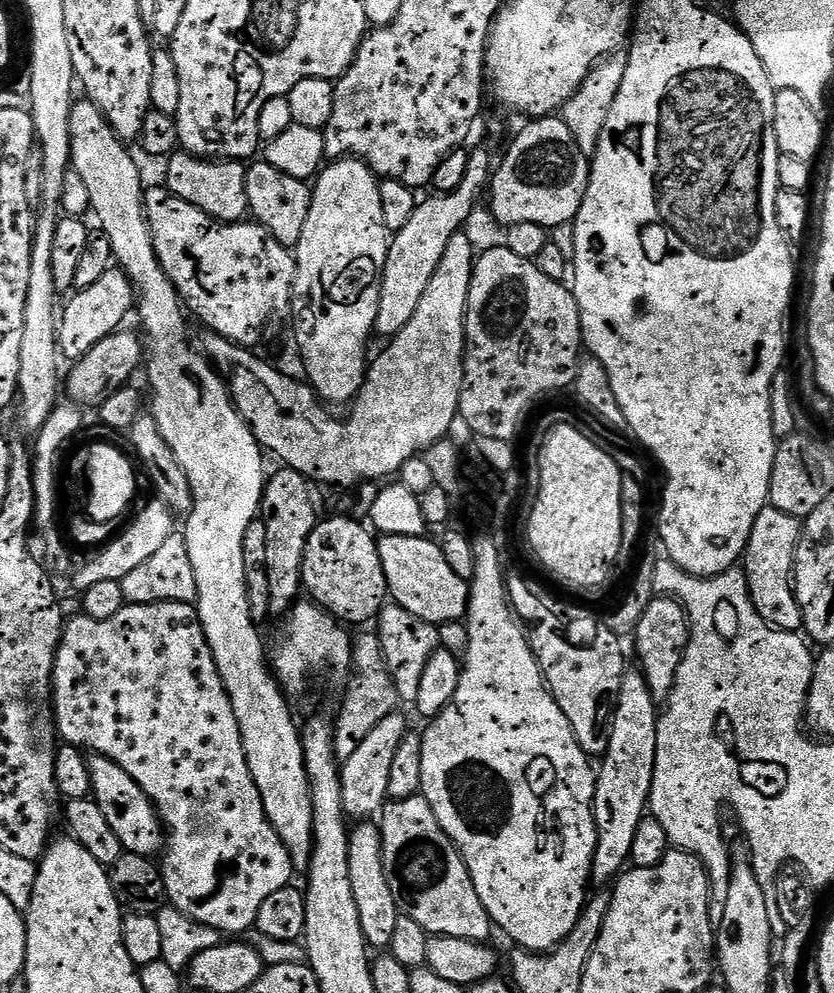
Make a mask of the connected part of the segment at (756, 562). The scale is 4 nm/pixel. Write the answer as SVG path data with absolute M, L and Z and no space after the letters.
M767 507L758 514L754 522L754 530L750 530L748 545L742 557L742 571L748 583L748 593L754 602L754 610L772 628L783 632L799 633L804 626L804 609L801 608L794 587L794 569L796 567L796 551L802 531L802 520L799 516L791 516L774 507Z

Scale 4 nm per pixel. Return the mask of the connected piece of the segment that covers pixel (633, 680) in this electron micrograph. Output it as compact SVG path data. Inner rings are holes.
M629 667L622 678L616 711L612 713L610 746L599 761L596 772L596 797L592 803L592 813L596 819L592 880L600 883L600 886L611 885L631 861L630 846L634 846L638 822L645 820L648 812L648 795L654 779L658 743L656 727L659 724L658 701L650 694L644 673L639 667Z

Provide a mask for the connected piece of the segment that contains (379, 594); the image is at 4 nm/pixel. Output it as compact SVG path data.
M348 516L321 519L306 542L306 554L302 562L303 591L307 595L309 592L312 595L309 597L315 603L345 626L371 625L390 600L377 537L373 529L364 524Z

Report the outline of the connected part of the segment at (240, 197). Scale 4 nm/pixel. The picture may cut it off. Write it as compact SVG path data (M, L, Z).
M183 150L167 157L168 181L166 187L182 202L190 202L190 206L198 206L206 214L225 224L234 224L245 219L248 212L246 198L247 167L238 160L205 160L202 156L192 156Z

